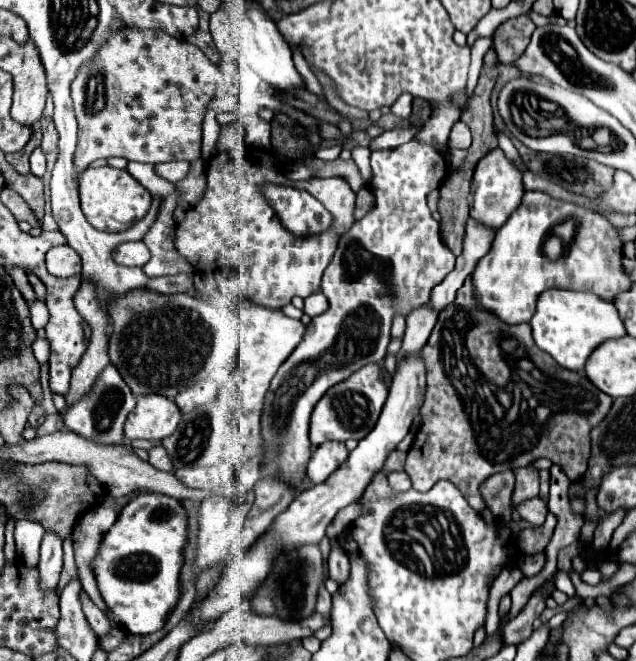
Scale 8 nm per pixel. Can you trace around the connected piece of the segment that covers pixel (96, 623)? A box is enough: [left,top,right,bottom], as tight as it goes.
[80,591,111,639]

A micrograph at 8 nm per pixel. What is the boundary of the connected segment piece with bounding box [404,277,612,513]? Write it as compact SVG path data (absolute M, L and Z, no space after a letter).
M468 277L456 293L456 299L440 311L436 327L420 353L426 361L428 387L420 409L422 427L408 451L404 471L412 479L416 491L428 491L438 479L452 481L470 507L480 513L486 507L480 495L484 479L506 469L526 467L540 457L562 465L570 481L582 479L588 469L590 431L608 415L612 399L586 379L584 373L560 367L548 353L538 349L528 323L510 327L484 311L472 297L472 283Z

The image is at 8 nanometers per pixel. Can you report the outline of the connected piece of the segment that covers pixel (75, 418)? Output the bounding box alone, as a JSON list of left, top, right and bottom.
[64,363,136,445]

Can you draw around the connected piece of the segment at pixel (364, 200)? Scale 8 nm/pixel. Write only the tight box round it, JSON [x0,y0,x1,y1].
[354,189,374,219]

